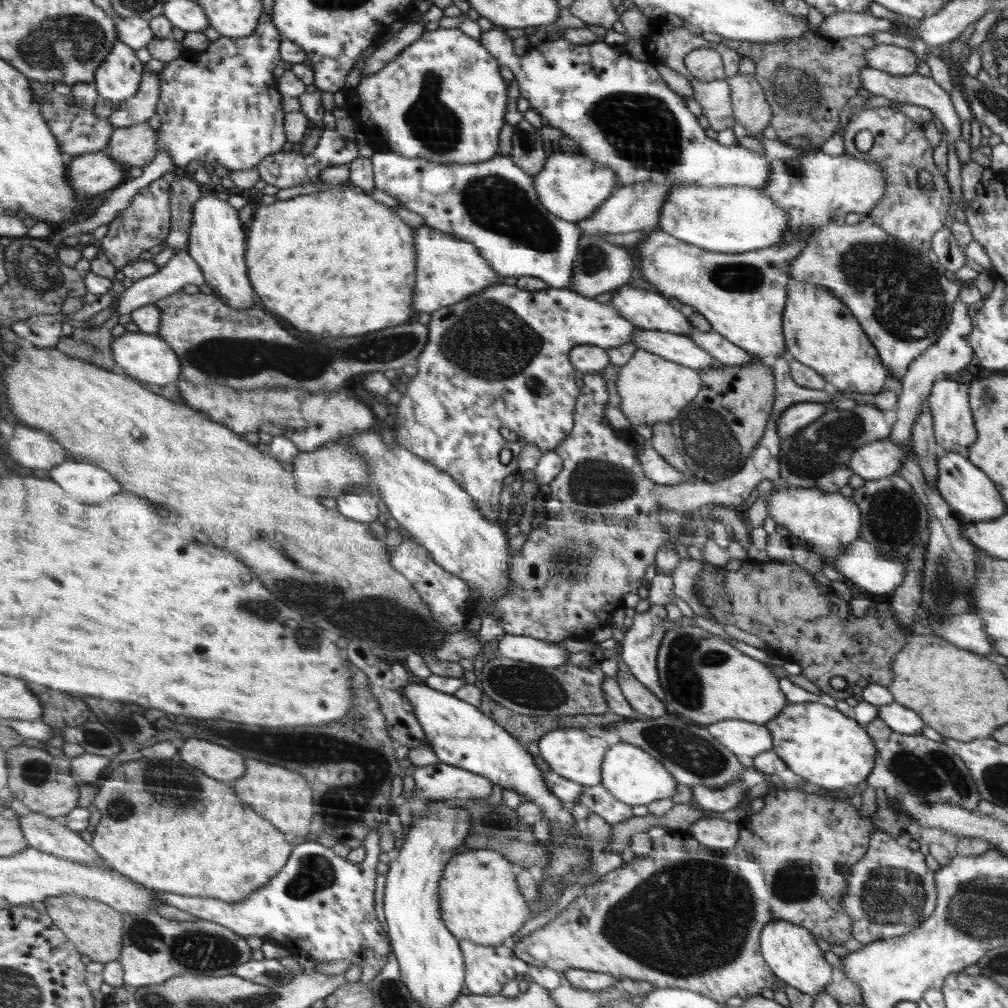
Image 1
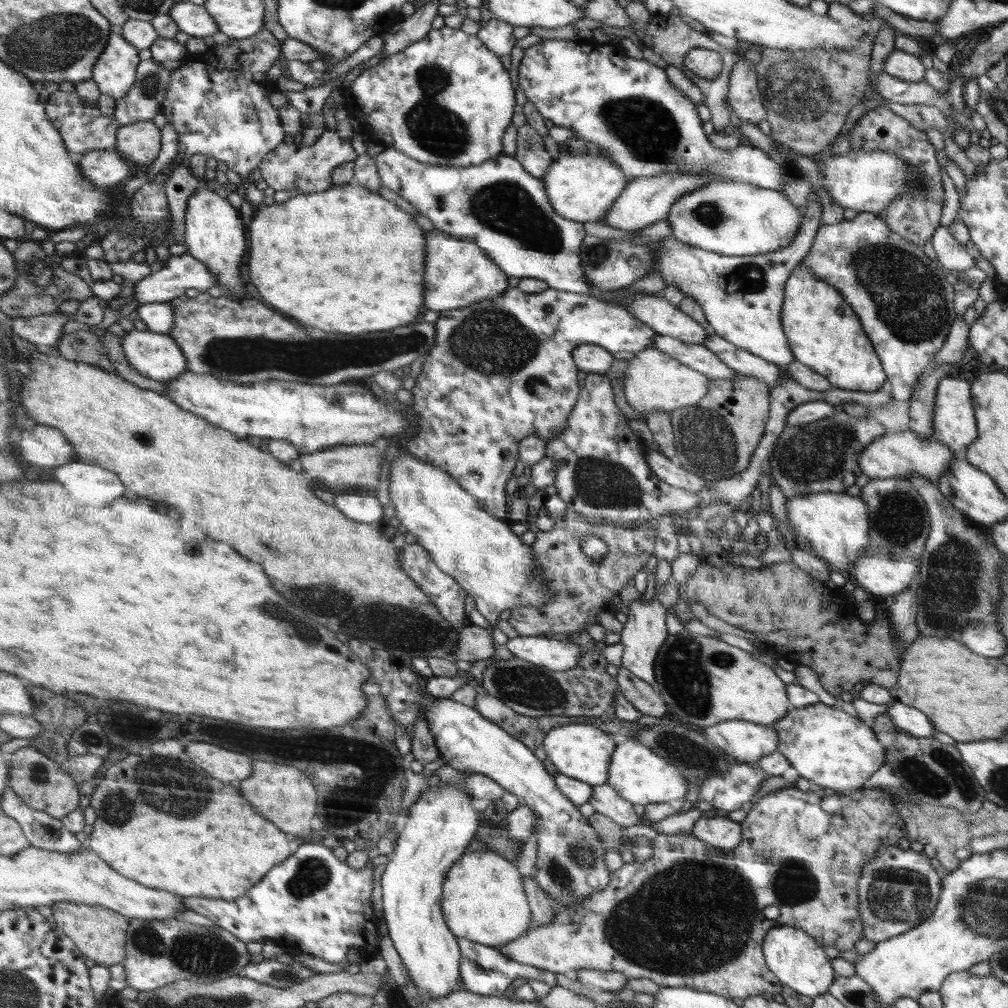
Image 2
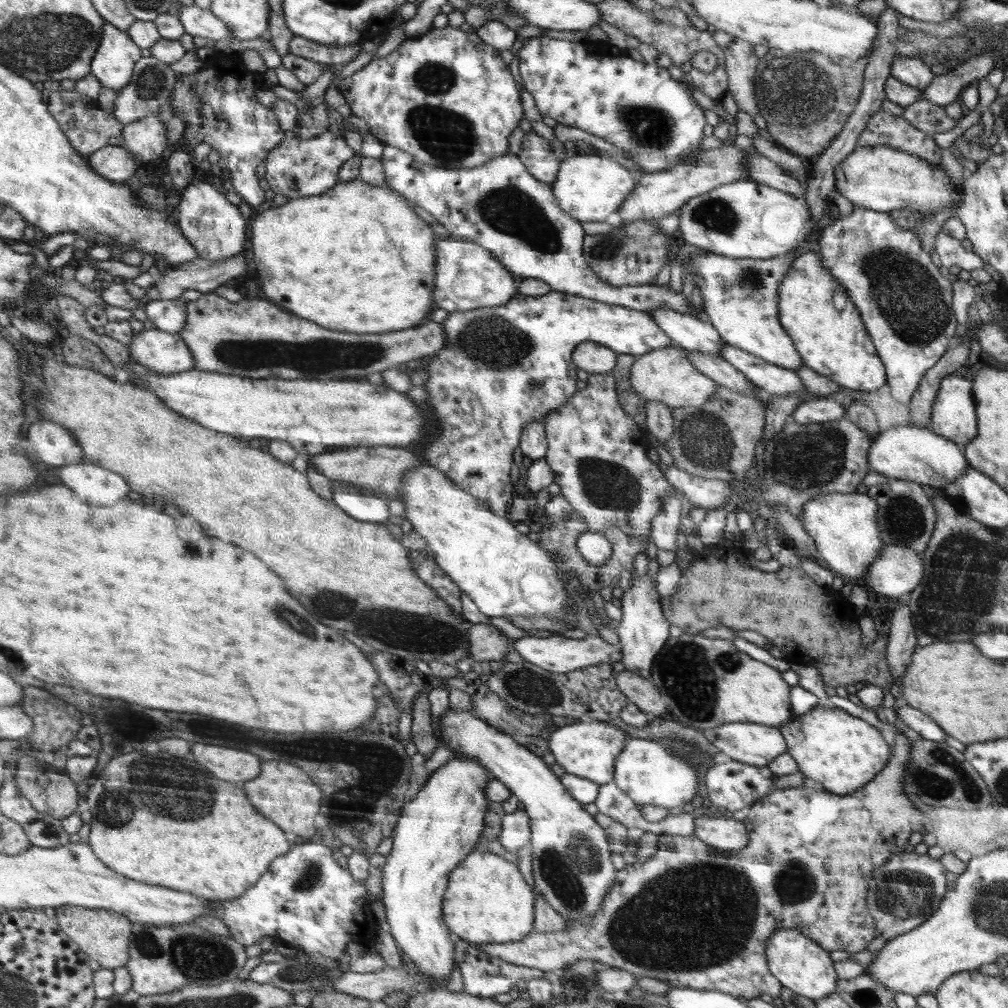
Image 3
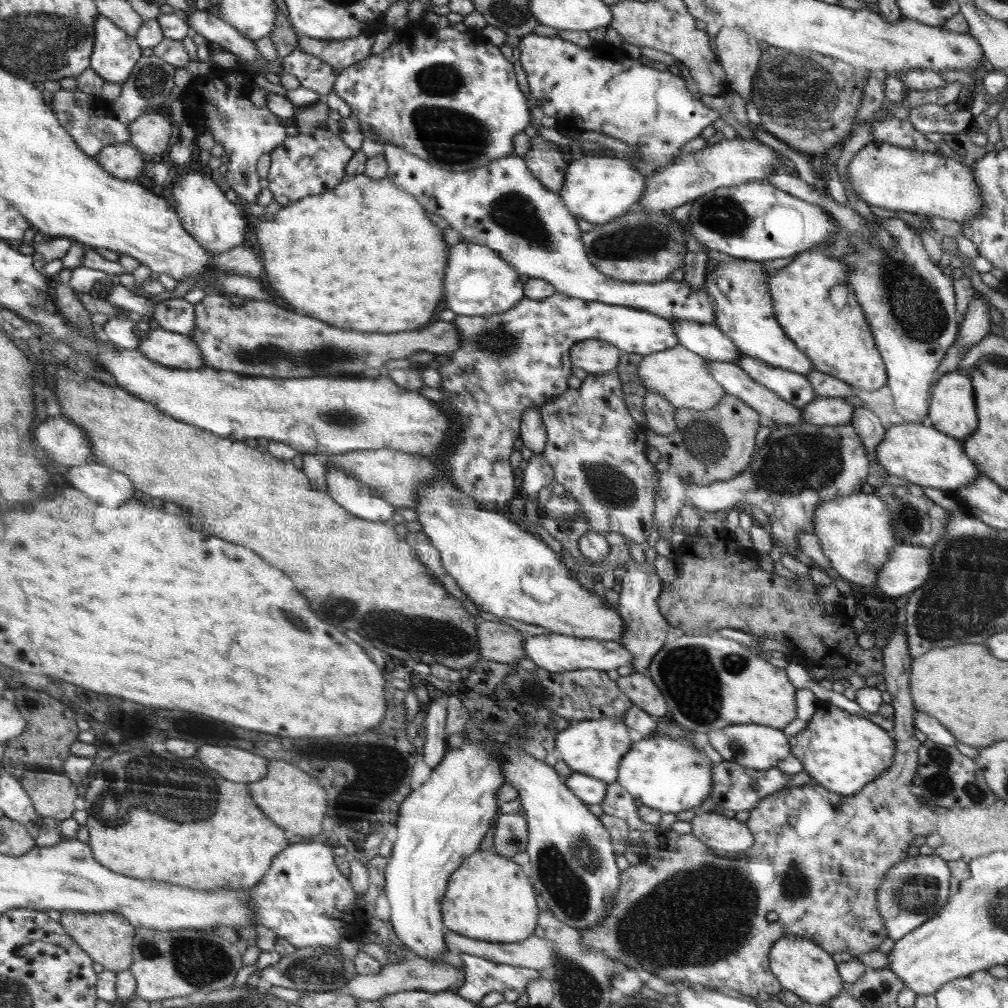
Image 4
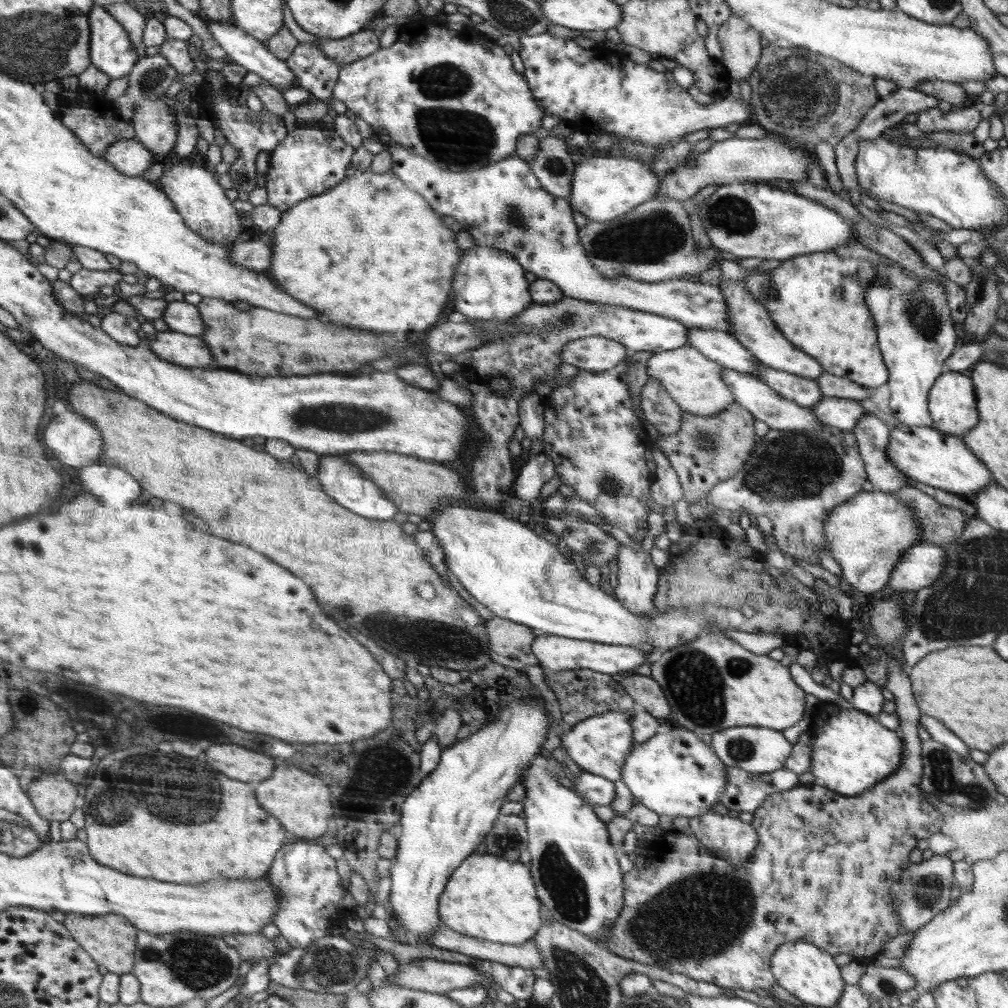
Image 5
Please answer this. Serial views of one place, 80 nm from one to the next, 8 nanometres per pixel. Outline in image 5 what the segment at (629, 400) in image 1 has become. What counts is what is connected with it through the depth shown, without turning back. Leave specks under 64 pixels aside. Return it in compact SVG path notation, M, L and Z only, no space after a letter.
M691 346L676 347L671 351L653 353L646 364L646 374L657 380L668 392L672 401L687 413L710 416L726 412L736 403L730 385L723 380L724 366Z

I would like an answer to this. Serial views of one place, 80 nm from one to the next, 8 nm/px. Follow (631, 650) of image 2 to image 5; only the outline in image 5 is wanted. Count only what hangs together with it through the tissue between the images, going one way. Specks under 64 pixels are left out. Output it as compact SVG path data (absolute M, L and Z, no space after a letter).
M620 544L618 559L618 585L615 588L616 596L632 613L639 613L639 616L647 616L647 614L652 614L657 610L654 603L654 598L656 592L656 586L658 586L658 570L656 566L652 564L650 556L646 556L644 551L641 549L640 544L636 546L638 549L630 549L626 546Z

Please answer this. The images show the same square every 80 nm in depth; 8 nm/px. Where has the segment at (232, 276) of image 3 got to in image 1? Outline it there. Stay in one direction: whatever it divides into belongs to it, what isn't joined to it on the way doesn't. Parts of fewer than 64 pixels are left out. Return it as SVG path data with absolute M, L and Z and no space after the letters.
M191 251L178 252L160 272L130 283L121 295L116 311L131 314L147 304L155 304L158 299L182 291L188 284L200 286L205 283L204 269L196 262Z

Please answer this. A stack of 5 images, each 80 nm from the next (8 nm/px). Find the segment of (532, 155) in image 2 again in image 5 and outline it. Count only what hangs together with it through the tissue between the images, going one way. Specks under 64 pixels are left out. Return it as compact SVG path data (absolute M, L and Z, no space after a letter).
M558 137L539 140L539 149L530 161L531 168L540 184L554 197L570 200L575 162L570 157L571 149Z

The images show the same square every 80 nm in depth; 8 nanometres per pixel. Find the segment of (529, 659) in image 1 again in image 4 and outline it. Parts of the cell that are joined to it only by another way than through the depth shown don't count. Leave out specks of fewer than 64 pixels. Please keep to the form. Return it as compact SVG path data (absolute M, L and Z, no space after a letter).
M558 633L527 636L523 647L527 652L527 657L536 666L558 673L585 668L595 668L608 672L608 670L616 670L620 666L628 666L632 660L630 649L624 648L618 641L578 638Z

